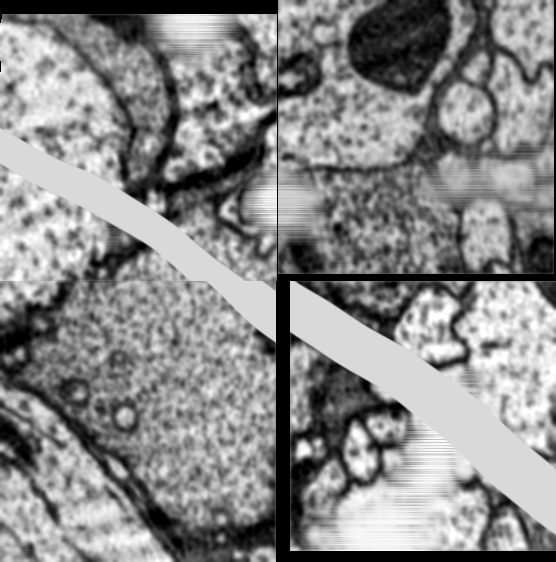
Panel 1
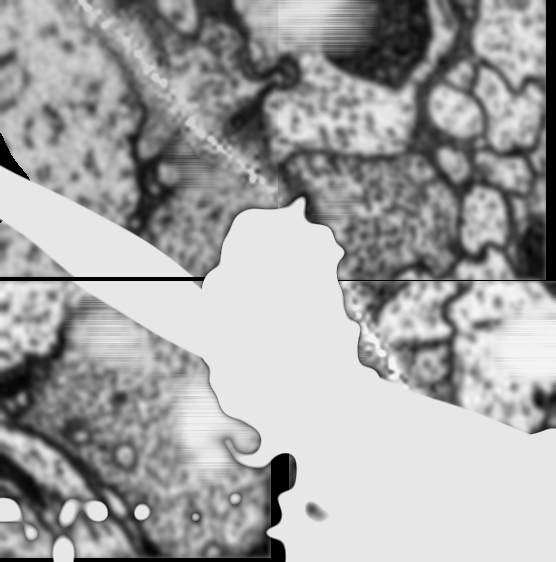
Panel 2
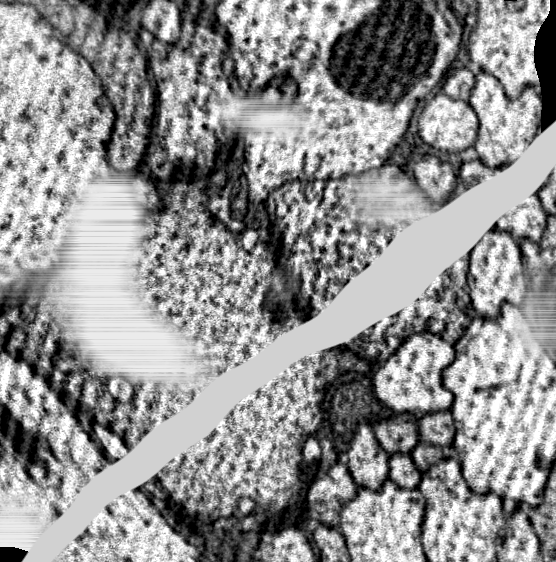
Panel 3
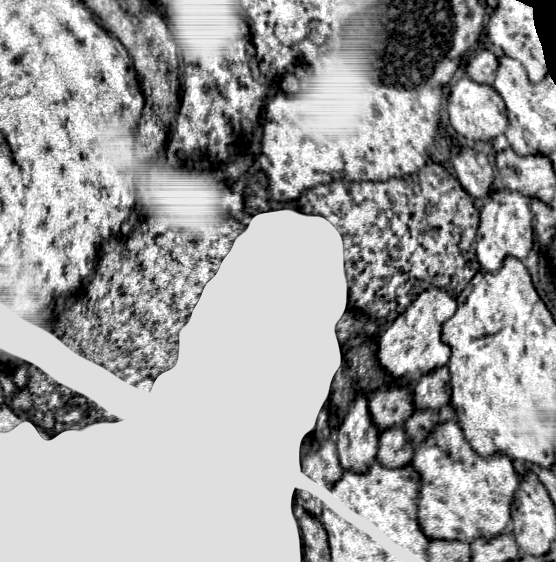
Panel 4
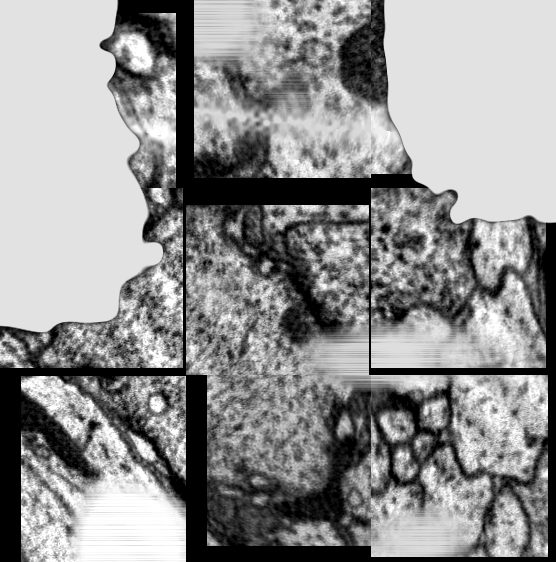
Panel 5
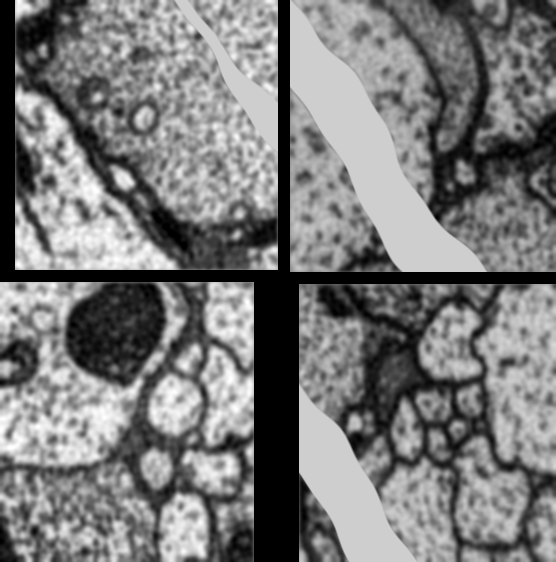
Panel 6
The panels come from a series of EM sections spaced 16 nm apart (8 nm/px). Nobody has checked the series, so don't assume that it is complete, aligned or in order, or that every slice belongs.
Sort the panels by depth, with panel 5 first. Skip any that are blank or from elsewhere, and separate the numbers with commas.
5, 4, 3, 2, 6, 1

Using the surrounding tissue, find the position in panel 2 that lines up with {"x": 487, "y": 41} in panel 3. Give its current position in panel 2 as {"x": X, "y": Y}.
{"x": 488, "y": 36}

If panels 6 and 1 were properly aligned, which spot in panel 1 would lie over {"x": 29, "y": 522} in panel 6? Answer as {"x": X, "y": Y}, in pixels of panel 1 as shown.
{"x": 331, "y": 219}

